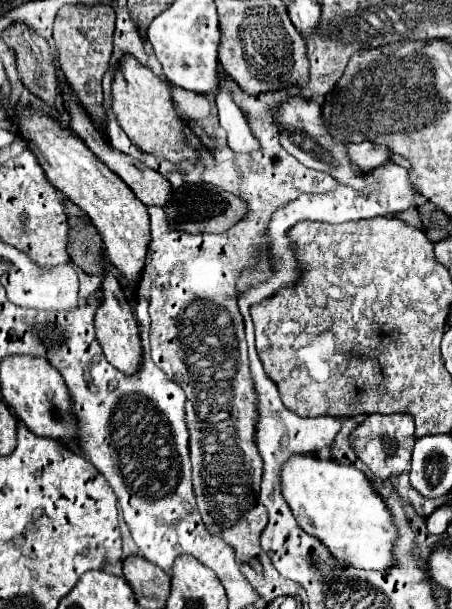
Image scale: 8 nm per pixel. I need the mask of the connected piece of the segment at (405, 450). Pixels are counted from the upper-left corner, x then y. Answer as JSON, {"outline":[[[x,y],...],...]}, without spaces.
{"outline":[[[371,414],[353,430],[349,442],[357,458],[365,462],[375,476],[379,476],[381,480],[389,480],[389,476],[393,474],[403,474],[411,470],[411,448],[415,444],[413,430],[415,424],[409,414]]]}

